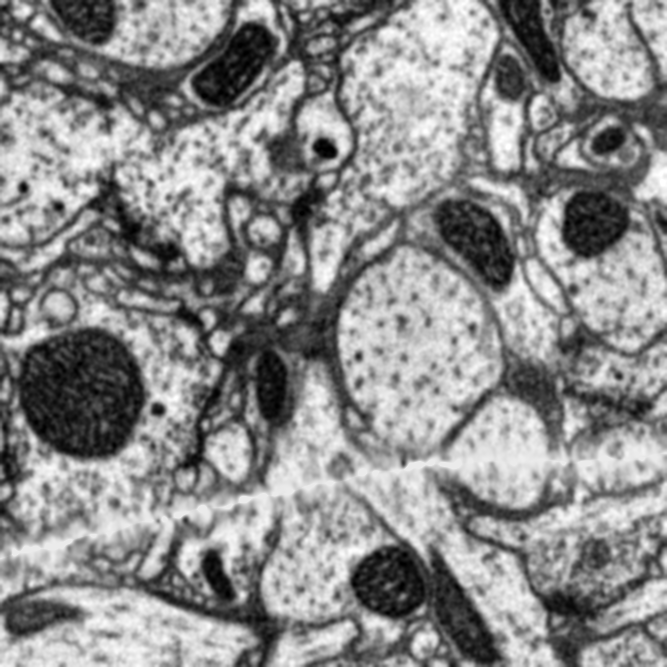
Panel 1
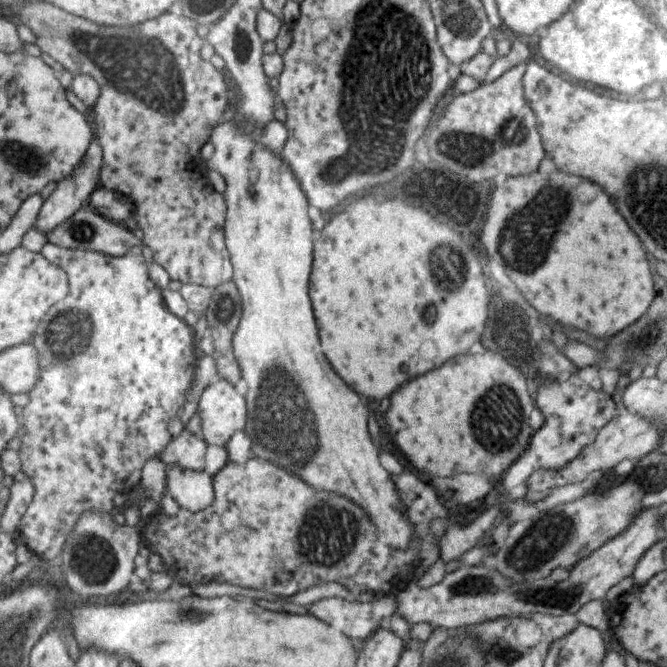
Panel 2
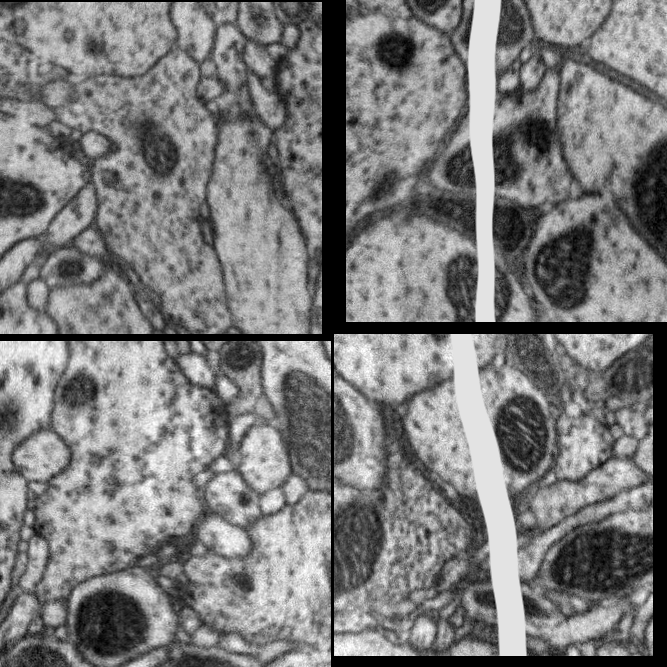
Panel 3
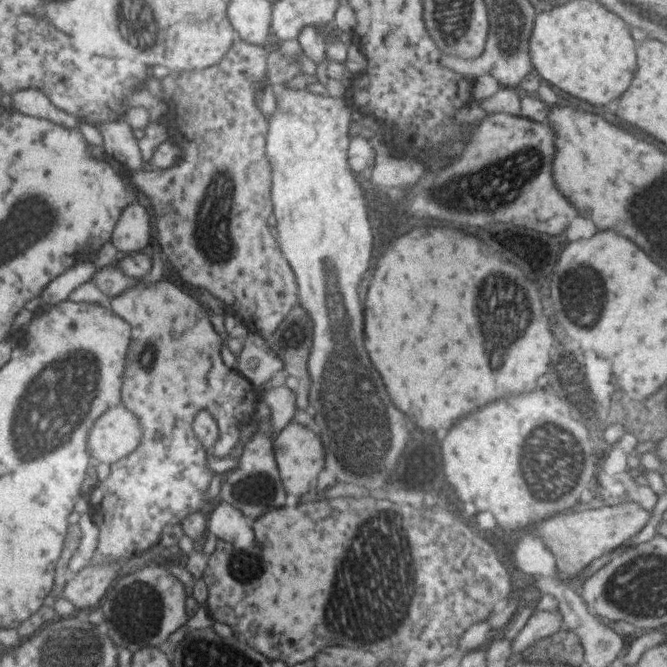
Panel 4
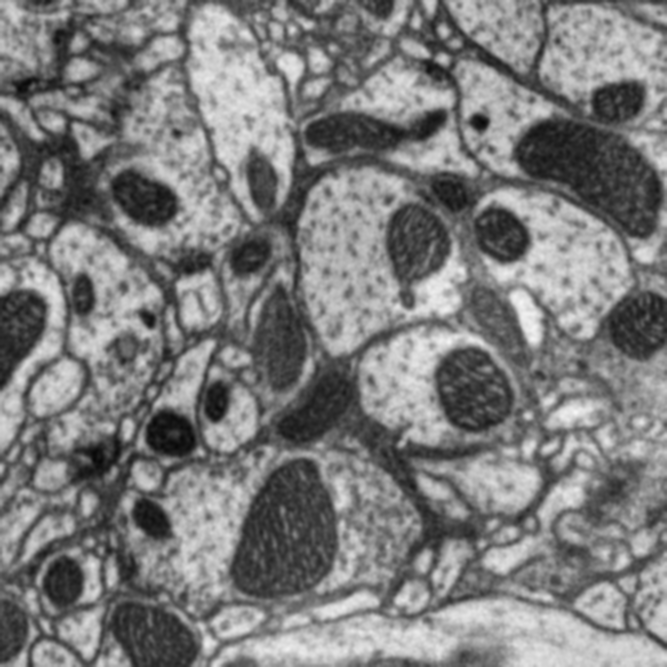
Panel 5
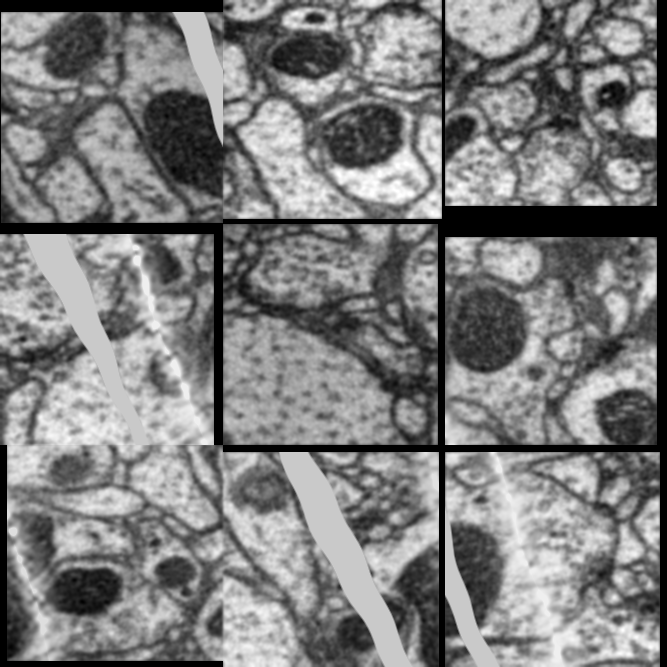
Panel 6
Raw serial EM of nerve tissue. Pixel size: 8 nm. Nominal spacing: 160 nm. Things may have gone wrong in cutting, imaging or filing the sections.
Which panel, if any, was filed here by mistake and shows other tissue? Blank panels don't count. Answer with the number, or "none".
6

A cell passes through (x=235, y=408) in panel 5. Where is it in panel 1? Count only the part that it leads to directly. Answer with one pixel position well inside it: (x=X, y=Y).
(x=228, y=451)

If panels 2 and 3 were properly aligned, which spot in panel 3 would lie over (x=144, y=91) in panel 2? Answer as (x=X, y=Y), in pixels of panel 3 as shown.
(x=145, y=142)

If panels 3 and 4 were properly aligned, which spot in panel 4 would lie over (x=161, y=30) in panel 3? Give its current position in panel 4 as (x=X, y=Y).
(x=225, y=35)

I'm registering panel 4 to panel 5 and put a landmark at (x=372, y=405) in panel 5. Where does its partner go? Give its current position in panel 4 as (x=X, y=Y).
(x=451, y=464)

